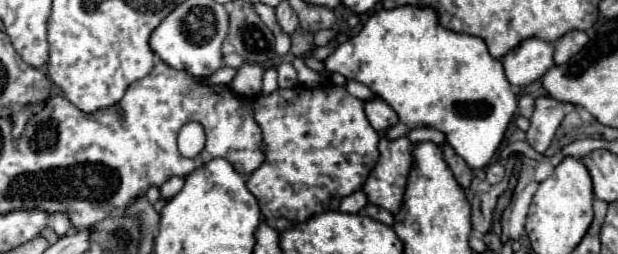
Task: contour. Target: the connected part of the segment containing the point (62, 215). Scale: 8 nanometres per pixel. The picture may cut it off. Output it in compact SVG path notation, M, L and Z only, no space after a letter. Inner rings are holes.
M56 212L52 218L50 218L50 226L54 228L54 232L58 234L58 236L64 236L68 230L70 230L70 218L68 218L68 214L66 212Z

